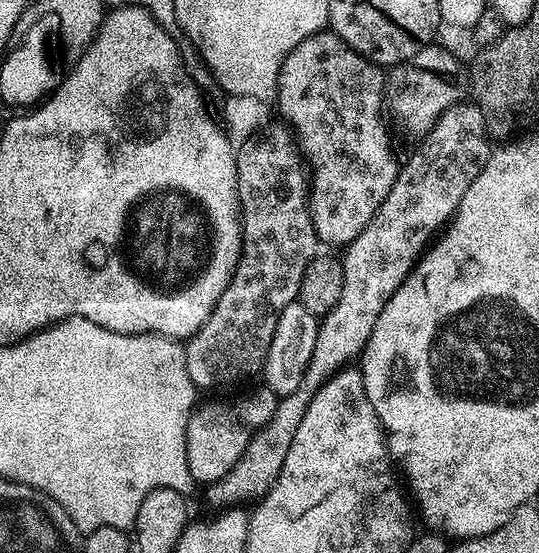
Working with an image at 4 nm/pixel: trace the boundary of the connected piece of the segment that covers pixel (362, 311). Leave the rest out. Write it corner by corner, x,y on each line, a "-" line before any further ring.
458,102
451,105
437,119
432,130
425,133
423,139
418,143
422,144
418,146
417,153
406,164
404,161
400,165
395,178
395,186
391,186
391,194
387,194
387,198
383,198
383,206
379,206
379,210
375,210
371,222
367,222
367,226
363,230
363,234
359,234
359,238
352,240
344,249
345,256
340,257
341,269
343,270
343,290
339,294
336,306
325,316
320,317
317,325
317,337
315,338
315,354
311,354
311,362
307,366
303,382
292,394
278,399
273,417
250,438
242,456
235,462
230,472
208,485
207,490
209,490
211,503
221,504
217,506
241,506
246,503
244,500
256,501
269,491
269,487
273,485
271,473
283,466
283,458
287,458
287,450
291,450
291,438
295,438
295,430
299,430
299,422
303,422
303,414
307,410
311,398
325,385
330,376
340,372
350,362
356,361
364,352
371,330
375,326
383,306
391,298
391,294
395,294
395,290
408,278
414,264
426,251
430,241
438,235
439,229
453,219
453,214
463,198
463,194
467,192
467,186
471,186
471,182
475,182
479,170
487,162
491,151
491,137
485,130
485,115
481,113
481,109
477,107
476,103
465,103

